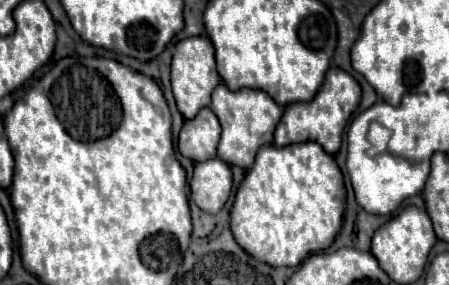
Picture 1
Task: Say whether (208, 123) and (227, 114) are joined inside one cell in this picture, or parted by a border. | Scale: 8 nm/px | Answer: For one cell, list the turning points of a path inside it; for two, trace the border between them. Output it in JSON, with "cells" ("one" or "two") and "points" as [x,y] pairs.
{"cells":"two","points":[[210,107],[212,109],[212,112],[214,112],[214,114],[216,114],[216,116],[218,117],[221,126],[221,138],[217,147],[217,157]]}

